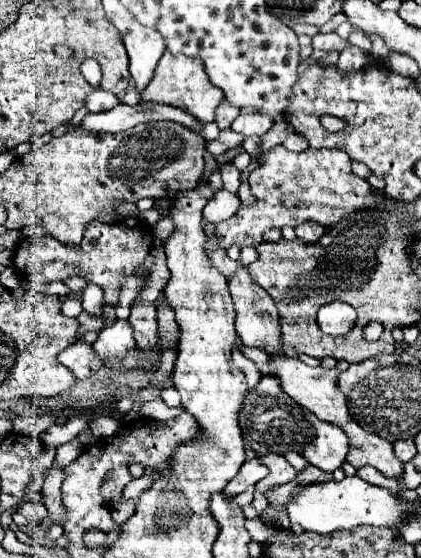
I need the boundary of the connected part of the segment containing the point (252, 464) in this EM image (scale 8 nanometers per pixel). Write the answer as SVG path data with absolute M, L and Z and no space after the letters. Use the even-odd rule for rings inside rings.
M250 459L250 461L246 461L242 467L240 467L240 471L238 471L238 475L230 481L230 485L224 489L224 493L232 493L232 495L238 495L238 493L244 493L248 487L252 487L252 485L256 485L262 477L266 477L268 475L268 469L258 461L258 459Z

